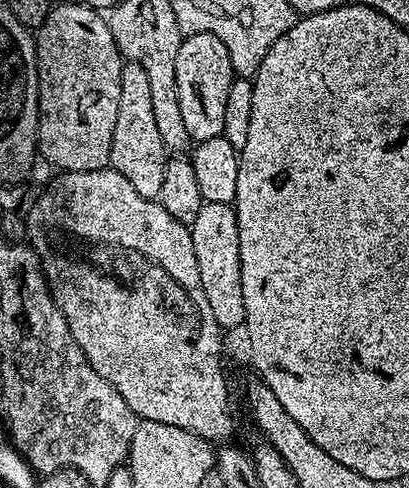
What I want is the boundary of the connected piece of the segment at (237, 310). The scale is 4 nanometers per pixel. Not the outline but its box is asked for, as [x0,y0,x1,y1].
[191,202,245,330]

